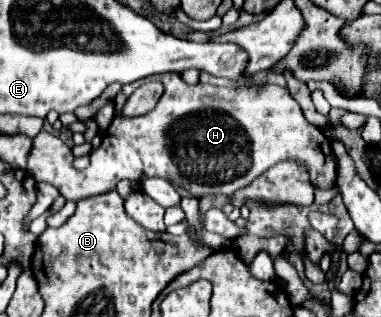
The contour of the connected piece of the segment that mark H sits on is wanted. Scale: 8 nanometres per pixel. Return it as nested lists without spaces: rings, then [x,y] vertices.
[[[164,73],[164,75],[146,77],[123,86],[115,98],[116,110],[121,111],[129,96],[149,80],[160,81],[166,85],[158,105],[140,117],[116,115],[112,125],[106,129],[100,147],[92,153],[88,169],[76,171],[72,167],[74,155],[70,147],[60,137],[48,131],[40,131],[36,137],[32,137],[32,153],[28,155],[26,171],[34,173],[34,179],[38,183],[46,181],[58,187],[60,195],[68,201],[80,201],[84,197],[108,193],[122,179],[140,183],[146,177],[162,177],[162,179],[168,179],[170,183],[180,183],[180,187],[186,189],[196,199],[202,199],[206,195],[216,195],[216,193],[234,193],[250,185],[256,177],[260,177],[264,171],[268,171],[272,165],[284,159],[298,159],[300,163],[308,165],[308,169],[312,171],[314,189],[336,187],[338,167],[336,167],[336,157],[330,147],[330,141],[318,127],[306,121],[300,105],[292,99],[286,87],[266,85],[262,89],[244,89],[244,87],[186,85],[178,73]]]

